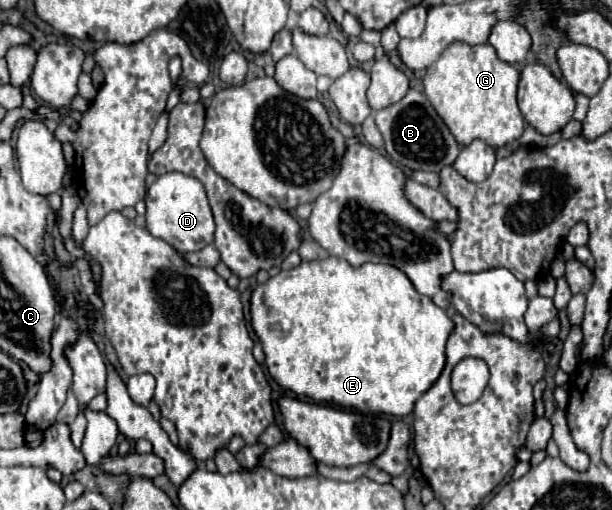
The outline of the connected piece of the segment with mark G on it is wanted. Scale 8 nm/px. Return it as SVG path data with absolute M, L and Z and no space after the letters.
M453 42L449 48L443 50L443 54L425 70L423 86L429 102L441 116L441 120L447 124L447 128L453 132L459 146L467 146L473 140L485 140L491 148L501 148L517 138L521 138L525 122L517 106L517 84L519 84L519 72L515 66L503 62L497 58L495 48L491 44L479 44L469 46L463 42Z

